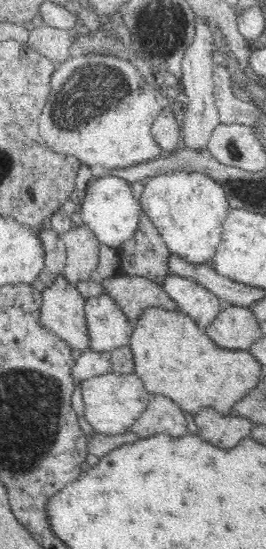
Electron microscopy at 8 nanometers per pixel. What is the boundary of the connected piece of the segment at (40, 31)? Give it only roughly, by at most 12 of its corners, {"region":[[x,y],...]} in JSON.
{"region":[[43,24],[29,30],[28,50],[54,61],[68,60],[69,29]]}

